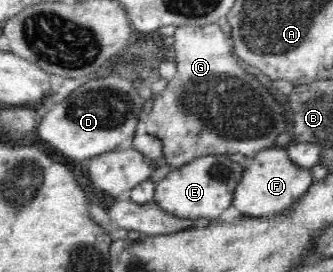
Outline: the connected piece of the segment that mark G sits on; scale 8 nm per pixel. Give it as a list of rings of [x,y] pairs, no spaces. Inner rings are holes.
[[[216,22],[204,26],[188,24],[176,27],[173,37],[177,63],[174,79],[156,95],[152,110],[145,120],[146,134],[156,137],[162,143],[162,156],[166,159],[166,165],[175,169],[201,156],[229,156],[232,153],[245,154],[250,160],[262,148],[275,146],[276,136],[285,132],[289,123],[286,122],[284,109],[268,92],[269,88],[236,64],[230,34],[224,34]]]

